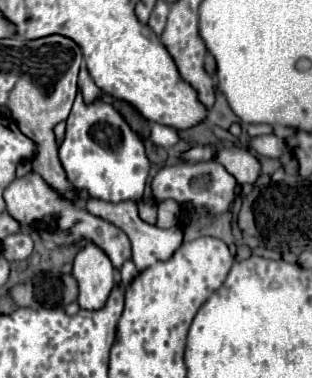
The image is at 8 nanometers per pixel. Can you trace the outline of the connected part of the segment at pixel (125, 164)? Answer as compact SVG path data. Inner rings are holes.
M78 93L72 113L66 121L66 139L60 147L60 161L68 181L76 189L86 189L90 197L110 203L140 201L150 171L150 161L144 153L142 139L130 129L126 119L108 103L96 101L84 105Z

